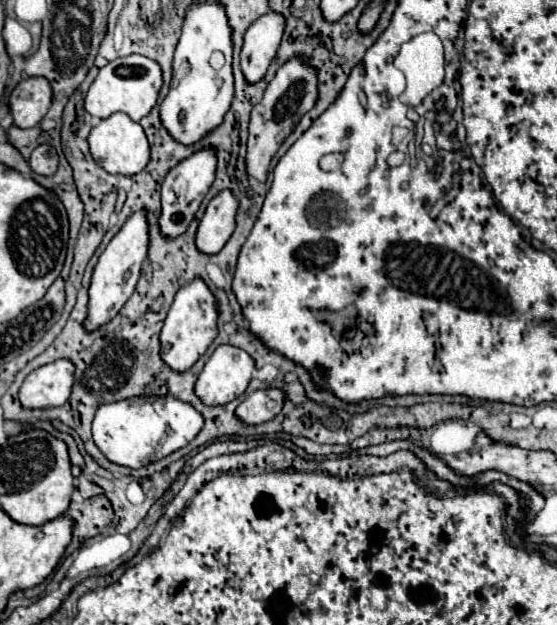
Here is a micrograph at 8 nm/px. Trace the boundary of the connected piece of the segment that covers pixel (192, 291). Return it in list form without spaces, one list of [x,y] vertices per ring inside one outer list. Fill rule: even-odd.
[[[195,277],[191,283],[183,285],[175,295],[175,301],[167,313],[167,319],[161,331],[163,361],[175,371],[187,371],[217,337],[217,319],[219,319],[217,299],[213,291],[207,287],[207,283],[201,277]]]

